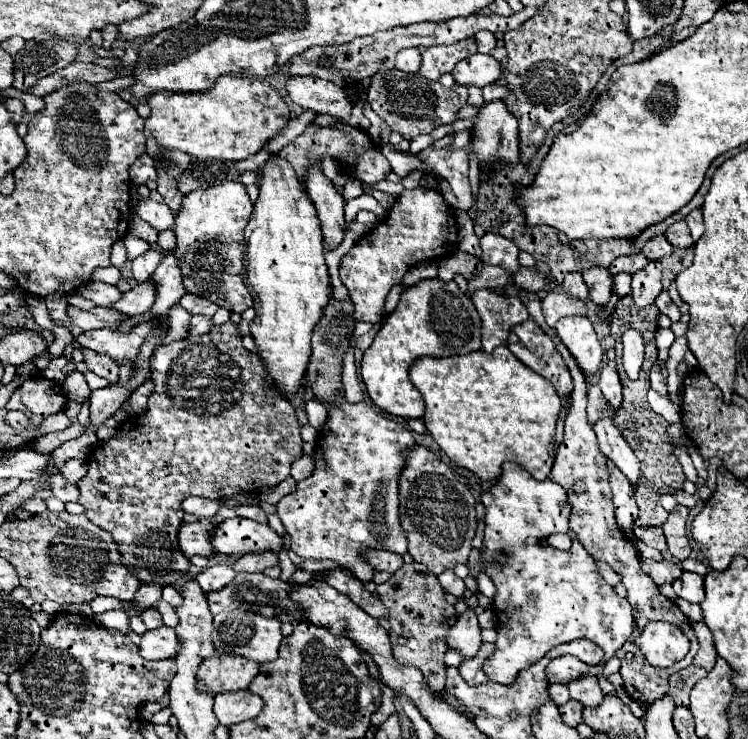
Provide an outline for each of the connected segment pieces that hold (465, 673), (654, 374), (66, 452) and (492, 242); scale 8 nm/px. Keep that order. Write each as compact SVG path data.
M472 657L468 661L464 661L460 667L458 667L460 675L464 681L468 681L468 685L482 685L488 681L488 677L484 675L482 671L482 661L480 657Z
M654 363L652 369L650 369L650 387L652 387L658 395L668 397L668 391L666 391L666 379L662 377L660 365L658 365L658 363Z
M88 431L88 433L84 433L84 435L78 437L78 439L66 441L66 443L60 445L58 449L54 449L54 453L52 453L54 465L62 467L62 465L64 465L68 459L72 459L72 457L88 457L90 449L92 449L96 443L98 443L98 439L96 439L96 433L94 433L94 431Z
M486 233L480 239L480 245L482 245L482 263L500 265L508 271L520 269L520 263L518 263L520 249L510 239L496 233Z

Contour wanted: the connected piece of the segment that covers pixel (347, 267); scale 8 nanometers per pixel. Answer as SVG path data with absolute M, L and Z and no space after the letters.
M404 189L402 195L396 197L396 203L388 211L386 219L380 221L370 233L366 233L344 257L340 263L340 279L346 285L350 293L350 301L354 303L354 321L368 321L368 323L380 323L382 321L382 307L386 301L386 295L390 289L402 281L406 271L426 259L440 259L448 257L450 253L455 253L458 249L458 231L453 208L448 207L448 203L442 199L440 191L434 189Z

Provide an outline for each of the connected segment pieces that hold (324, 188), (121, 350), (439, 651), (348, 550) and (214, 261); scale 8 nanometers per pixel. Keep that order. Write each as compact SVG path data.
M316 165L308 169L308 181L306 191L310 201L316 207L322 235L324 235L324 247L328 251L336 249L344 239L344 199L342 195L332 187L332 183L324 177L322 169Z
M140 323L128 335L122 335L120 331L114 329L96 329L74 337L74 341L78 341L80 347L92 349L96 353L106 353L118 363L122 363L124 359L136 361L140 345L156 327L158 327L156 323Z
M410 563L402 565L394 577L382 585L378 585L378 597L382 597L382 603L390 611L390 641L392 651L398 663L402 665L414 665L424 673L424 679L428 687L434 693L444 691L446 683L446 665L444 665L444 653L446 647L446 633L456 623L456 611L450 603L444 599L444 589L434 573L426 569L422 563Z
M338 391L338 397L336 397L334 401L320 401L320 403L326 407L328 419L326 419L326 423L324 423L324 427L322 427L322 431L318 433L318 439L316 439L316 449L314 449L314 473L312 473L308 479L300 481L298 487L296 487L296 491L290 493L290 495L286 495L286 497L276 505L276 507L278 507L278 517L280 517L280 521L282 521L284 529L286 529L286 533L290 535L290 549L292 549L298 557L302 557L302 559L330 559L330 561L334 561L334 563L346 567L348 571L352 571L362 583L368 583L368 581L372 581L372 577L374 577L376 571L370 567L370 563L366 563L366 561L362 559L362 553L364 553L364 551L368 551L368 549L384 549L384 551L392 551L392 553L398 553L398 555L408 553L406 533L404 533L402 527L400 527L398 477L400 477L400 473L402 473L402 469L404 469L404 465L406 465L406 459L402 457L402 453L414 449L414 437L412 437L412 433L410 433L408 429L404 429L398 421L394 421L392 417L386 417L384 413L380 413L378 409L374 409L372 405L368 405L368 403L364 403L364 401L360 401L360 403L348 403L346 397L344 397L344 391Z
M220 183L184 195L172 231L176 235L174 255L182 261L182 283L186 293L206 297L218 307L234 313L252 307L252 295L244 285L244 229L252 211L252 201L242 183Z

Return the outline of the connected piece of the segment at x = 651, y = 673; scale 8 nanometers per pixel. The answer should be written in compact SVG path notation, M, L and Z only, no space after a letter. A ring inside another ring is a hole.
M626 643L616 653L616 657L620 657L622 661L620 675L624 679L626 693L634 701L638 701L644 709L648 709L648 705L652 705L658 697L664 697L668 693L668 677L672 675L672 667L660 669L660 667L648 665L648 661L642 657L640 649L634 643ZM628 651L634 653L632 661L624 659Z

